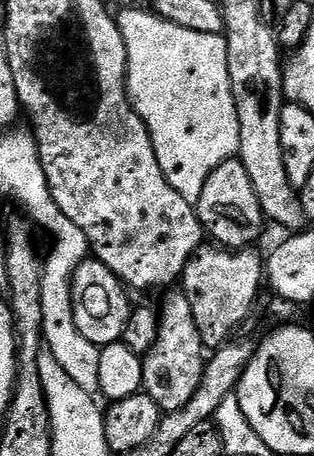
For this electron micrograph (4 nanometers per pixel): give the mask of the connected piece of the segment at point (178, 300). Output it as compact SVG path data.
M184 293L169 294L159 312L159 325L156 337L141 364L141 385L144 393L155 400L157 407L163 412L178 410L187 404L187 400L201 383L201 373L205 371L203 361L202 333L198 330L191 304Z

